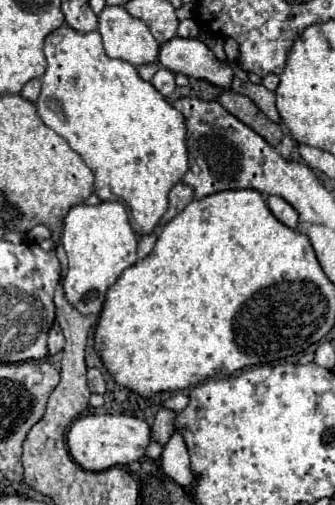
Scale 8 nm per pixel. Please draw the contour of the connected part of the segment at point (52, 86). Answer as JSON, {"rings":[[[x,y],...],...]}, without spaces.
{"rings":[[[60,26],[58,30],[54,30],[48,38],[46,38],[46,44],[44,44],[44,54],[46,54],[46,62],[48,62],[48,68],[42,76],[42,92],[36,100],[36,108],[38,108],[38,116],[42,118],[42,122],[52,128],[56,134],[60,134],[74,152],[78,152],[84,160],[84,164],[94,172],[94,192],[96,196],[102,200],[102,202],[120,202],[126,206],[130,218],[132,218],[132,224],[142,229],[133,229],[138,236],[144,234],[152,234],[156,224],[160,222],[160,218],[164,216],[166,208],[168,208],[168,192],[172,190],[174,184],[178,184],[186,170],[188,170],[188,152],[186,152],[186,126],[184,126],[184,116],[172,108],[164,96],[160,96],[160,92],[156,92],[156,88],[152,88],[150,82],[144,82],[136,68],[124,60],[112,60],[106,56],[104,48],[102,48],[102,38],[98,32],[88,32],[88,34],[80,34],[68,26]]]}

